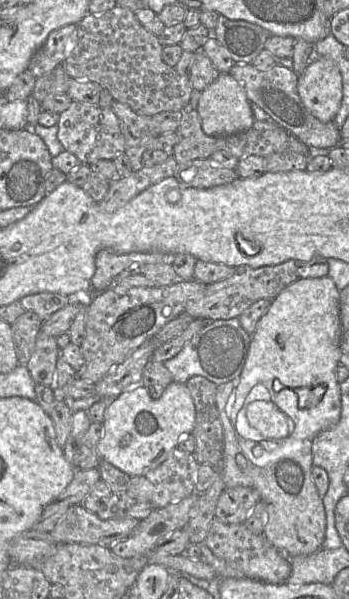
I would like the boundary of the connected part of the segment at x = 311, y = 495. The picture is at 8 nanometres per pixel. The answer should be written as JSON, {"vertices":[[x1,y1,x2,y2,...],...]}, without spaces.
{"vertices":[[240,378,220,384,216,390,216,405,220,414,224,446,221,465,223,482,226,488,244,486,255,489,267,511,267,523,263,531,265,538,288,558,310,555,323,547,326,534,326,513,322,498,312,478,312,440,295,440,292,437,264,440,247,421,245,409,236,416,236,429,239,441,244,445,262,444,266,449,260,459,250,461,241,449,230,417,235,391]]}

